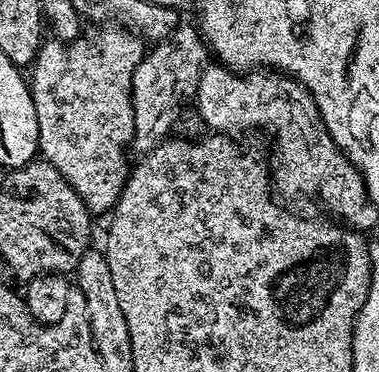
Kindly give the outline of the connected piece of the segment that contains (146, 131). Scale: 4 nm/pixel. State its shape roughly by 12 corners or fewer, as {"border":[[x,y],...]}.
{"border":[[182,22],[133,74],[132,150],[170,134],[196,100],[207,44]]}

